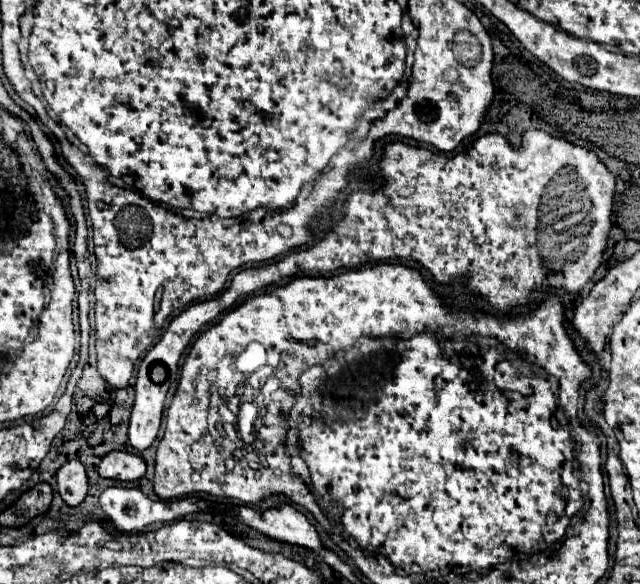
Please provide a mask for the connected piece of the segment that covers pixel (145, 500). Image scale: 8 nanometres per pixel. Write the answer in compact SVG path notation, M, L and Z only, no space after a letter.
M106 488L100 494L100 506L118 530L132 532L192 512L192 498L152 500L140 488Z

